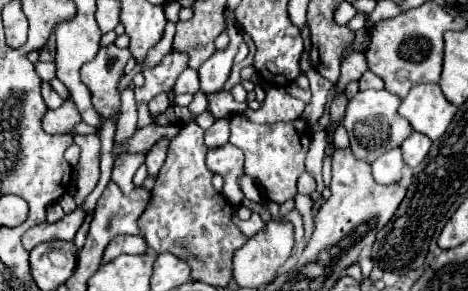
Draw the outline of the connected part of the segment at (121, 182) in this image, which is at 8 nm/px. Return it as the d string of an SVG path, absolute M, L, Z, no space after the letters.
M122 152L116 162L114 162L114 170L112 170L112 180L116 180L118 186L122 186L124 192L132 190L132 178L134 172L138 170L140 164L144 164L146 156L144 154L132 154L132 152Z

